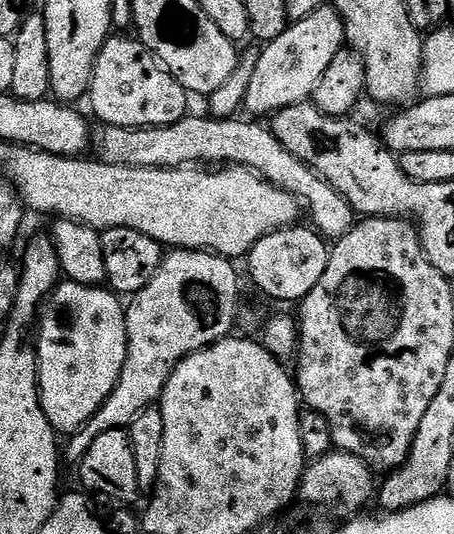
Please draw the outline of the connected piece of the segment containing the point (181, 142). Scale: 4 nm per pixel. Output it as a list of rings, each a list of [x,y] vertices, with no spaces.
[[[186,117],[175,125],[167,125],[166,127],[102,126],[100,128],[101,136],[98,139],[96,136],[95,139],[95,151],[97,147],[96,158],[102,163],[114,163],[124,167],[188,167],[190,165],[249,167],[251,170],[256,171],[258,175],[264,177],[271,185],[275,185],[281,191],[291,193],[302,204],[307,205],[307,215],[309,211],[310,217],[313,218],[314,224],[312,223],[312,226],[326,240],[336,241],[351,230],[355,222],[355,213],[351,209],[351,205],[347,205],[345,198],[339,193],[335,193],[335,189],[331,189],[331,185],[322,175],[317,175],[307,165],[303,165],[303,161],[299,161],[299,157],[287,153],[287,149],[283,149],[283,145],[279,145],[279,141],[273,136],[272,130],[266,124],[265,127],[261,124],[264,122],[249,121],[253,123],[244,123],[241,117],[231,119],[193,118]]]

